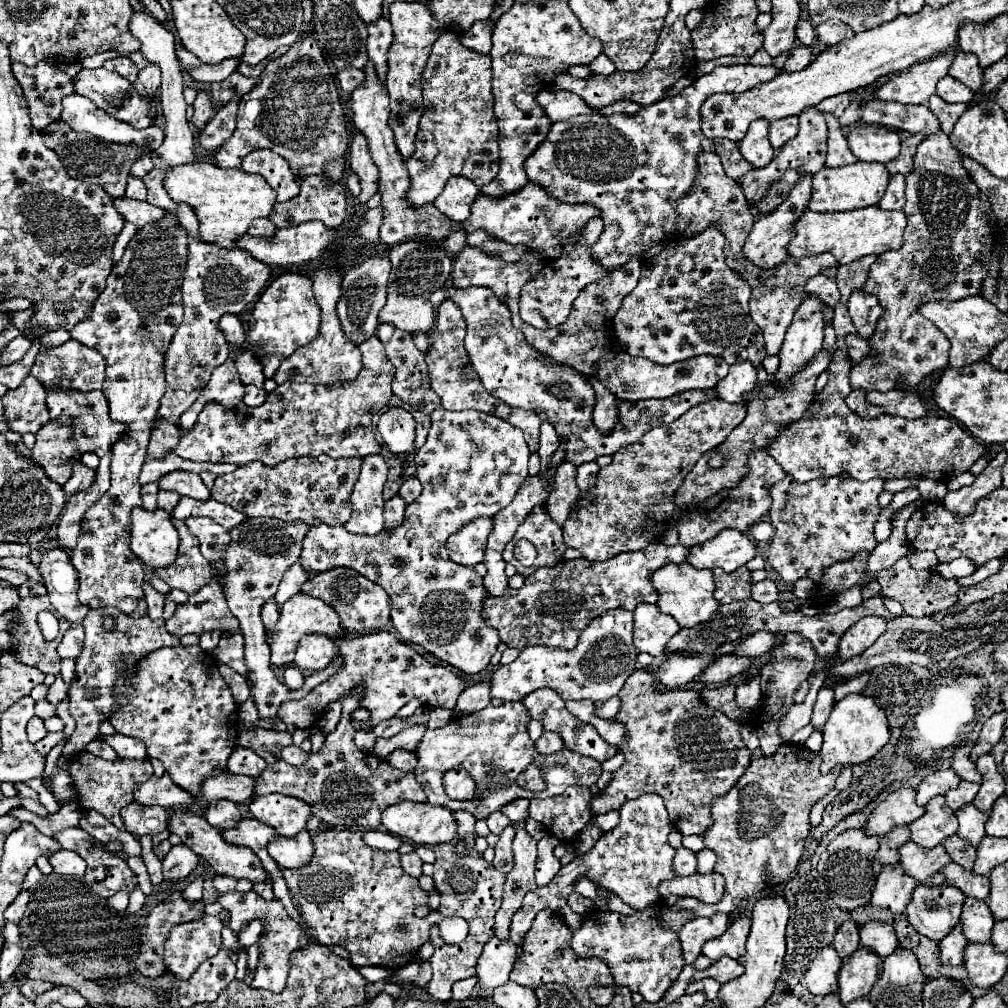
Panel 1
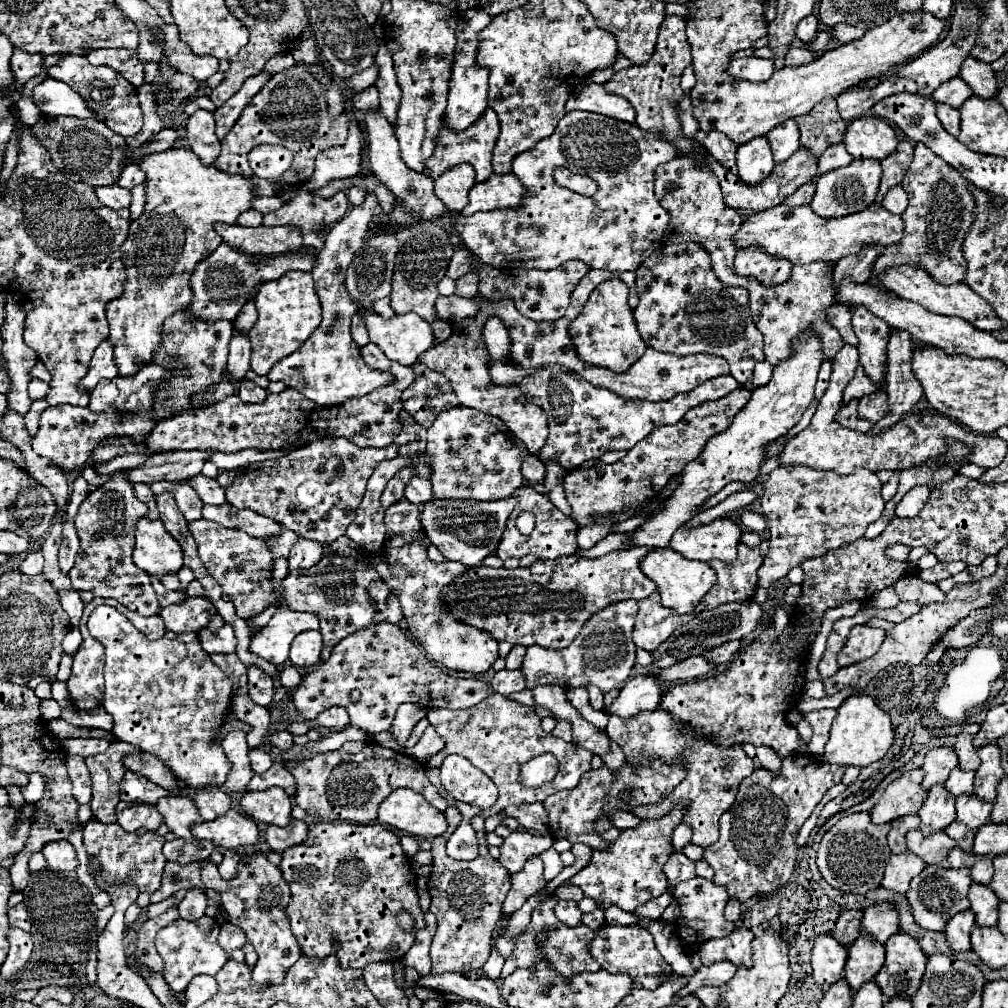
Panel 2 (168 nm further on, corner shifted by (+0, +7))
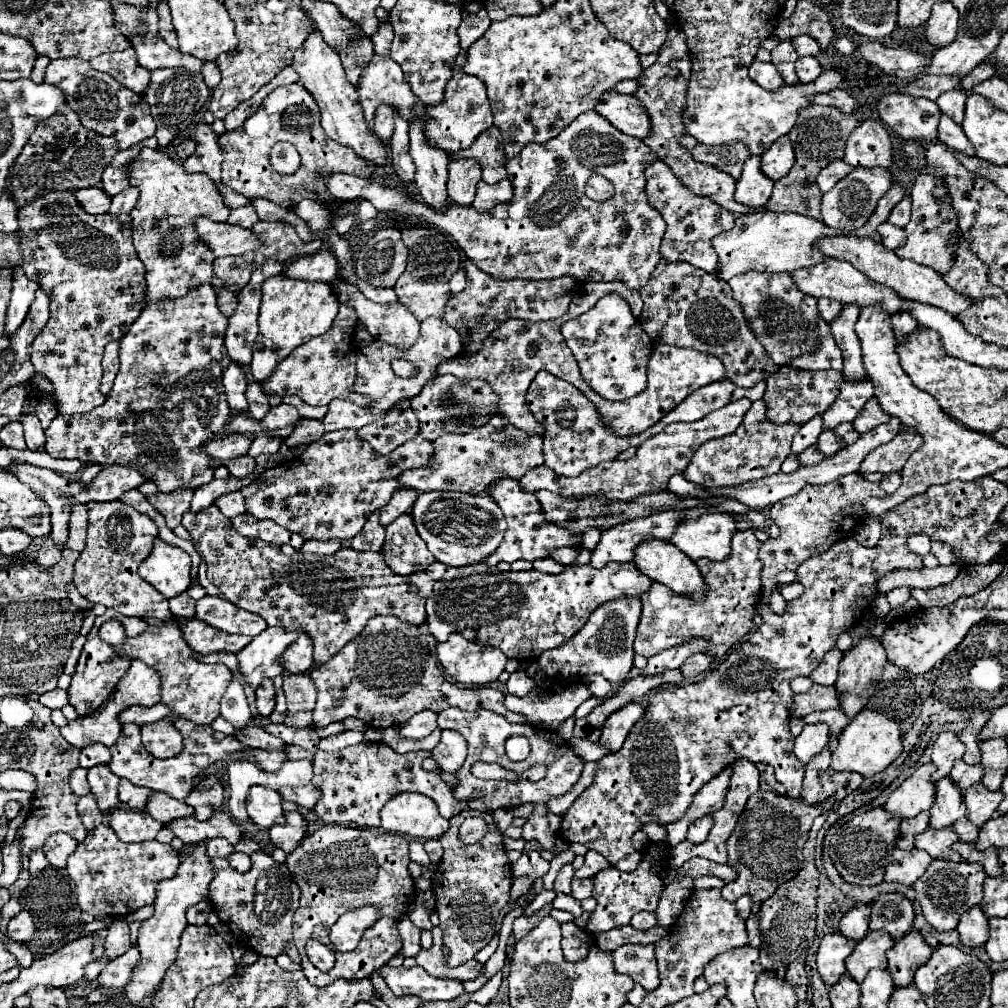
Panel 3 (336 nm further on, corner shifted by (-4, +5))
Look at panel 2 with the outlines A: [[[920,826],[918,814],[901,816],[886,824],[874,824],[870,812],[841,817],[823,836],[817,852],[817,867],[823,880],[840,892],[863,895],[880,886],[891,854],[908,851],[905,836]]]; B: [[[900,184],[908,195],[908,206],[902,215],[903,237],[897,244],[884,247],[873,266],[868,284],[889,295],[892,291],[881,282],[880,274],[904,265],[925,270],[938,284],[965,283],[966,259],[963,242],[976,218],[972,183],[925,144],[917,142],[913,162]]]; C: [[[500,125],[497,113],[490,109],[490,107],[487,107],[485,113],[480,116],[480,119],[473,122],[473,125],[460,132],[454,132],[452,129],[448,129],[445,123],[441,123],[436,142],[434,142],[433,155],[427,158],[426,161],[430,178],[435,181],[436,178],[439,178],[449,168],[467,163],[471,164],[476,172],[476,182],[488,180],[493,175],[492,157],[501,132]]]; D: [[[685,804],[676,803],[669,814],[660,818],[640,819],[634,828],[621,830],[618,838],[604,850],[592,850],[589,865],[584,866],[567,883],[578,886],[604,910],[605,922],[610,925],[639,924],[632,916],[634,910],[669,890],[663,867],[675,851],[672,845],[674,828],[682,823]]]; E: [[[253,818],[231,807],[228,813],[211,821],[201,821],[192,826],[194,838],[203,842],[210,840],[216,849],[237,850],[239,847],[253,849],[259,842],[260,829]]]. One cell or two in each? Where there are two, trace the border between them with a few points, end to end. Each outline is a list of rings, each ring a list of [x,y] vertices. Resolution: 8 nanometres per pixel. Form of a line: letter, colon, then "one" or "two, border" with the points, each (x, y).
A: two, border (890, 823), (886, 835), (886, 844), (892, 853)
B: one
C: one
D: two, border (605, 910), (609, 905), (614, 904), (631, 913)
E: one

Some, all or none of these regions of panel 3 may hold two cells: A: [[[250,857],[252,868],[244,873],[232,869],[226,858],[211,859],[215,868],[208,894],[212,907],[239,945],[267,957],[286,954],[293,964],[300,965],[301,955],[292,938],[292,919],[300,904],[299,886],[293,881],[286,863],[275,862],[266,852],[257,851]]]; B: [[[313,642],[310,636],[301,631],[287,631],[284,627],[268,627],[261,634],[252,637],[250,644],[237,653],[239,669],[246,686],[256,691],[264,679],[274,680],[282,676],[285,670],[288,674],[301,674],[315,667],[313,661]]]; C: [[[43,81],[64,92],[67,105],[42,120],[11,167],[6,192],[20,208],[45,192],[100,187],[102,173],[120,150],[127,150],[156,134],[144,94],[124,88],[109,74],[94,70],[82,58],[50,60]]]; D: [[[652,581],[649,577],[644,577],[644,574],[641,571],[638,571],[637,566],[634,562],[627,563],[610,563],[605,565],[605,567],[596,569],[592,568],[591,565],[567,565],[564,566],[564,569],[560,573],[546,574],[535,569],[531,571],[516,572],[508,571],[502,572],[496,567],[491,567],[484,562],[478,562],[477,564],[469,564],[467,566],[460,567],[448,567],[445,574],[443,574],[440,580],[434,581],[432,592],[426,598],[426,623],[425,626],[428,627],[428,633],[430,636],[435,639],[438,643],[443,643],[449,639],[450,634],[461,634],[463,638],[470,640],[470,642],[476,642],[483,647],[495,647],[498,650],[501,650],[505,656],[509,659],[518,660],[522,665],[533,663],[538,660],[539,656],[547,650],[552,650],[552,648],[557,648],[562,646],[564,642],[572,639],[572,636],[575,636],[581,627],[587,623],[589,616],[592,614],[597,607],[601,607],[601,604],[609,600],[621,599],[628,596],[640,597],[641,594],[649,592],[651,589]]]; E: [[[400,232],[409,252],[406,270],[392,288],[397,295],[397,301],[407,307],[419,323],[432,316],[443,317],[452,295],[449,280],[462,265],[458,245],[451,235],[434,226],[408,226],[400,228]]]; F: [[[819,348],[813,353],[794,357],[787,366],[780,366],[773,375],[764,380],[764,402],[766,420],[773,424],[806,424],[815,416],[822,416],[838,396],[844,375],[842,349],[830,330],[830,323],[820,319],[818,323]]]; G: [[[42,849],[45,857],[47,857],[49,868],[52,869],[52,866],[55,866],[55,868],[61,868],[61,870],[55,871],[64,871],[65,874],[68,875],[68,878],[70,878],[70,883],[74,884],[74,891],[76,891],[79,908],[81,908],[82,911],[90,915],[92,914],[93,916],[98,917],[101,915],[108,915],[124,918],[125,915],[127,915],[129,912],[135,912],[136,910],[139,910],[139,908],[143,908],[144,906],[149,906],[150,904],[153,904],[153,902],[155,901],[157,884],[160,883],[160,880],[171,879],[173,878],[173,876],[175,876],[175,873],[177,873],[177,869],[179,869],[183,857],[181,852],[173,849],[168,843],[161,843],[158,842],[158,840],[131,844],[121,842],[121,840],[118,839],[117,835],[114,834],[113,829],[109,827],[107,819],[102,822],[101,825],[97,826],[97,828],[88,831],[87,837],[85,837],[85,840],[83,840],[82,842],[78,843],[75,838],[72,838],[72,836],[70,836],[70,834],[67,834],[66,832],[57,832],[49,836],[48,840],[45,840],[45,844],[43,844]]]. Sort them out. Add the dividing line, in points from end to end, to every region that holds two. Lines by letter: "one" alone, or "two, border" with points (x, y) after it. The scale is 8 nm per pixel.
A: one
B: two, border (301, 633), (279, 657), (279, 663), (284, 670)
C: two, border (67, 104), (85, 127), (103, 135), (111, 135), (120, 149)
D: one
E: one
F: two, border (788, 365), (803, 369), (835, 369), (841, 371)
G: two, border (78, 843), (68, 856), (64, 870)

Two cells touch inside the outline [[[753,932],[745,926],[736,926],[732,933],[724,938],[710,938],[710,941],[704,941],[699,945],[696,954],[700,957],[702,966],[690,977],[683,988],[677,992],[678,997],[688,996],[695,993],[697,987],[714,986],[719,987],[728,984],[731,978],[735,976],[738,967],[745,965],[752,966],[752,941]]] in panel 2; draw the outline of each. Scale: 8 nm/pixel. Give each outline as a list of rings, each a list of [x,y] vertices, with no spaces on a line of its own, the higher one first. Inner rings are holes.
[[[736,926],[724,938],[710,938],[699,945],[696,954],[702,965],[709,966],[719,961],[731,961],[738,967],[752,966],[753,932],[745,926]]]
[[[719,961],[709,966],[702,965],[693,973],[689,982],[686,982],[683,988],[677,992],[677,996],[684,997],[693,994],[700,986],[719,987],[728,984],[737,970],[738,966],[733,965],[731,961]]]

